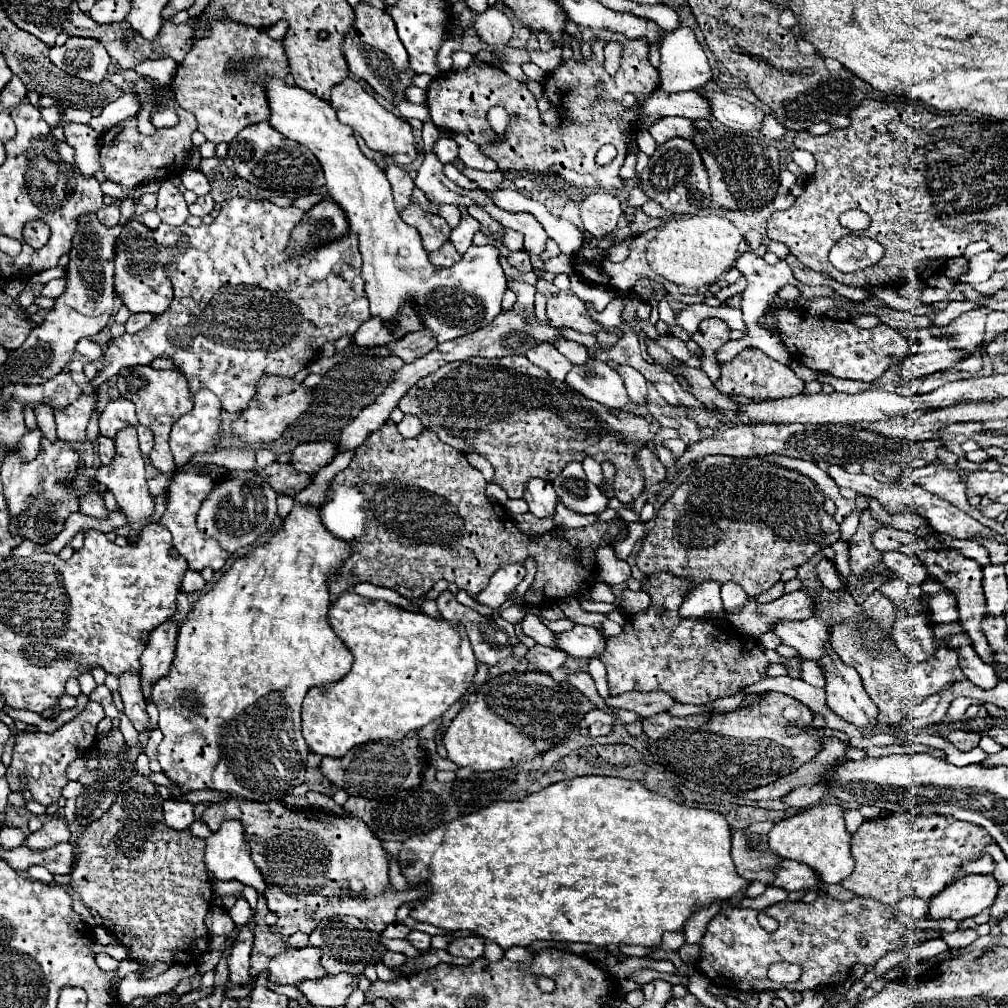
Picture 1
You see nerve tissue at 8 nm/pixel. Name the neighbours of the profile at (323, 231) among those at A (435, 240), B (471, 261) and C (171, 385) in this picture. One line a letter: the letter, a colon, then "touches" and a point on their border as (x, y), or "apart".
A: apart
B: touches (341, 209)
C: apart

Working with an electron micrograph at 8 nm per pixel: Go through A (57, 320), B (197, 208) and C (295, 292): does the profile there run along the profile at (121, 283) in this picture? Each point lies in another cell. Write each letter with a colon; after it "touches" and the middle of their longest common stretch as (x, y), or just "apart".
A: touches (114, 263)
B: apart
C: touches (169, 264)

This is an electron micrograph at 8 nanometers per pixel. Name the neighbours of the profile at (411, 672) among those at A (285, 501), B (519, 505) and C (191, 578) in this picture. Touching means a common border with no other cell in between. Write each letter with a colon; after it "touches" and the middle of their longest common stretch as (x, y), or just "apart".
A: apart
B: apart
C: apart

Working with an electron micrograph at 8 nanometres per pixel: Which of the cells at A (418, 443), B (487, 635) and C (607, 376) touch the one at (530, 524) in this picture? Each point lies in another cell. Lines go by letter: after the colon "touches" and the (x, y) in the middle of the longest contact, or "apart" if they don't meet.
A: touches (527, 534)
B: apart
C: apart

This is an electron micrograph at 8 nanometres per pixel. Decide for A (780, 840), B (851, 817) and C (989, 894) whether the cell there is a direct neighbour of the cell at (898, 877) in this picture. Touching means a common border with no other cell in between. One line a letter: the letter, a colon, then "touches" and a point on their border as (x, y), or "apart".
A: touches (853, 857)
B: touches (859, 826)
C: touches (942, 889)

